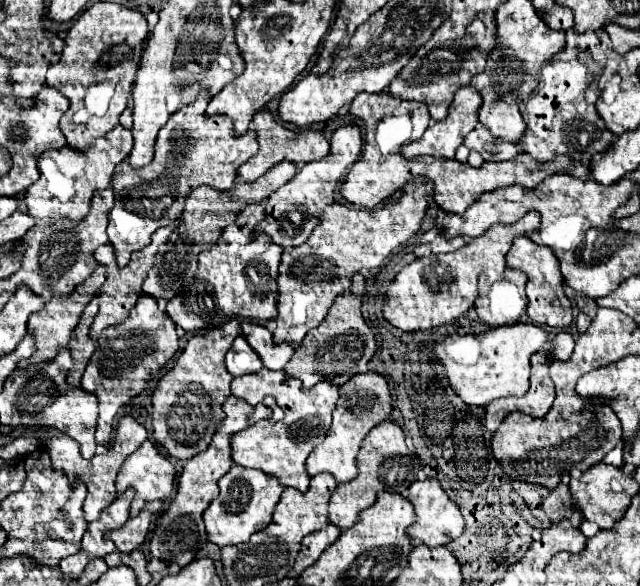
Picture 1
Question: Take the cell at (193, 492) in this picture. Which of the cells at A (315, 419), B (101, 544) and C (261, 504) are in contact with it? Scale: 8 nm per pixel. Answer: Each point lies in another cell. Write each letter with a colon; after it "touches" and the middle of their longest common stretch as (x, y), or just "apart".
A: touches (230, 444)
B: apart
C: touches (212, 501)

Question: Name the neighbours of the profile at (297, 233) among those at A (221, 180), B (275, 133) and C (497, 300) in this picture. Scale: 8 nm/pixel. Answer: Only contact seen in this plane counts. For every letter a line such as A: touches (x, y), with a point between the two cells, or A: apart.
A: apart
B: touches (322, 158)
C: apart

